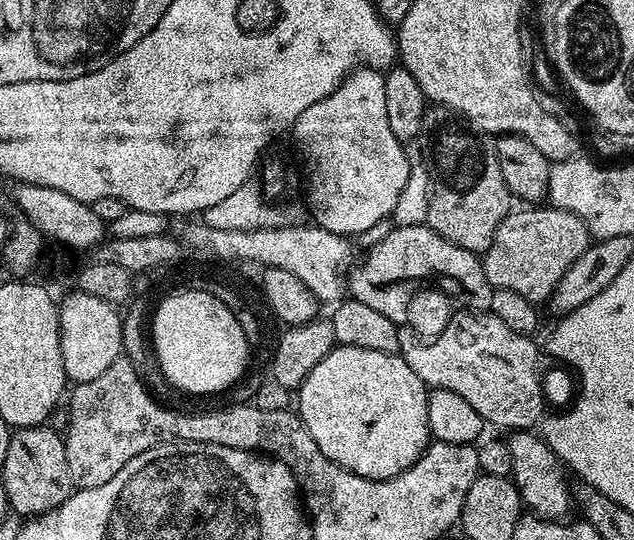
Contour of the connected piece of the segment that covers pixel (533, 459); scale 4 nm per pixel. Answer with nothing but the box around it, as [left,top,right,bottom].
[506,431,573,521]

